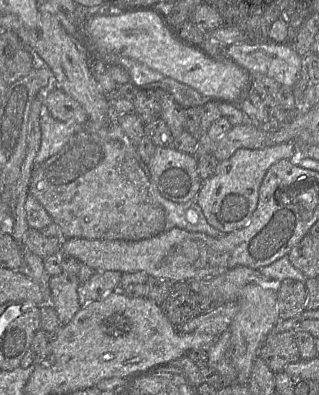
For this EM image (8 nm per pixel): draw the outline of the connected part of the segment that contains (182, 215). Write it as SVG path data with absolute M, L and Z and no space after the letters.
M155 183L151 185L153 197L162 205L166 222L163 231L180 228L190 232L201 232L214 238L220 238L225 233L211 226L195 200L186 203L175 203L164 198Z

